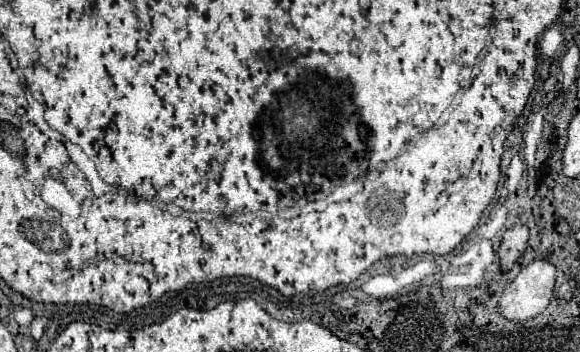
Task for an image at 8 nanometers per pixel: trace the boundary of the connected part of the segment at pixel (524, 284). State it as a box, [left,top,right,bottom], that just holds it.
[499,260,555,322]

